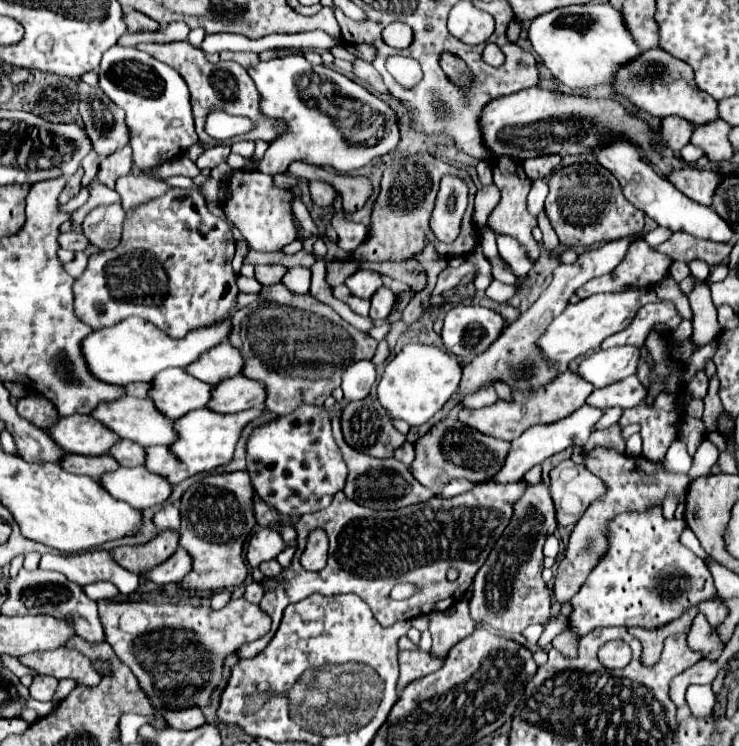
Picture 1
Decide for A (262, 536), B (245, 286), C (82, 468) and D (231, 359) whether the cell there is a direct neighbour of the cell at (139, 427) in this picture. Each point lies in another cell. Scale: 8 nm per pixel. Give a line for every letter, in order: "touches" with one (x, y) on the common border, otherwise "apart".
A: apart
B: apart
C: apart
D: apart

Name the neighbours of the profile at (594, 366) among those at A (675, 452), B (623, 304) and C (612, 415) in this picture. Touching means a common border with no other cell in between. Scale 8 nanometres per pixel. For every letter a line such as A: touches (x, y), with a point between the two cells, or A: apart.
A: apart
B: touches (595, 349)
C: apart

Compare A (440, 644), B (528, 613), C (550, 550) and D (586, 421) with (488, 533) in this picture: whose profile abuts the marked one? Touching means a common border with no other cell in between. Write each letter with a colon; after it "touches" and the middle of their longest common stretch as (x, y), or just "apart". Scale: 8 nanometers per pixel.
A: touches (435, 610)
B: touches (498, 539)
C: apart
D: touches (506, 482)

